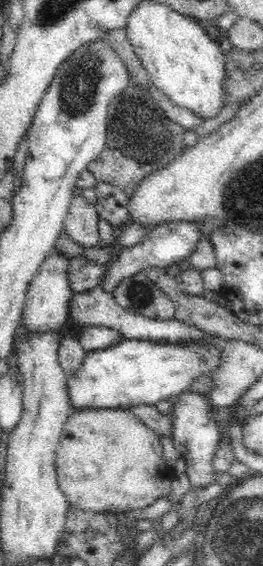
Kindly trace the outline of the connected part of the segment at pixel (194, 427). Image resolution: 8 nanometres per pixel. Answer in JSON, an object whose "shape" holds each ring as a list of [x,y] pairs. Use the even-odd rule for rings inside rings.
{"shape":[[[185,391],[174,403],[171,409],[171,437],[175,447],[185,453],[185,471],[193,488],[206,487],[213,478],[212,458],[217,450],[220,426],[214,418],[214,407],[209,398],[193,391]]]}

